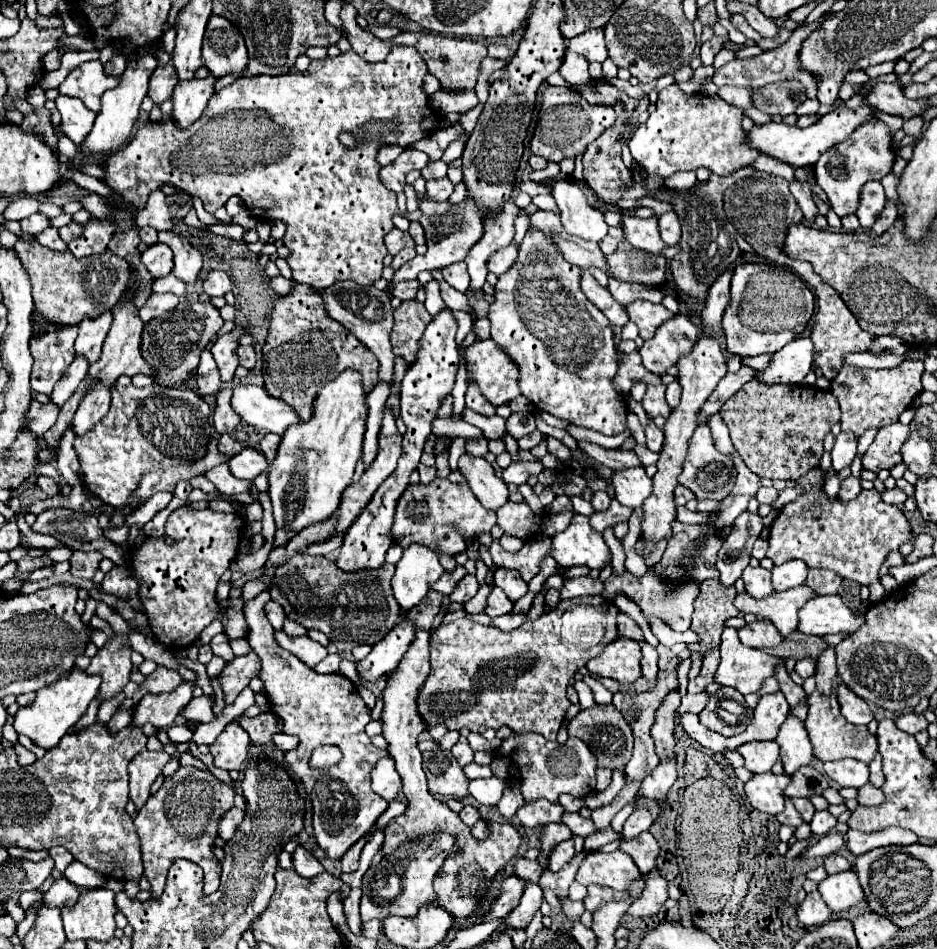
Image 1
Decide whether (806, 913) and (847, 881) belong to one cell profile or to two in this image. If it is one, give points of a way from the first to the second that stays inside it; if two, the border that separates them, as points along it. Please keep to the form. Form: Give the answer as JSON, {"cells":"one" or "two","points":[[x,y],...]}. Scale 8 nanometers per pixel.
{"cells":"two","points":[[818,890],[825,903],[827,903],[828,908],[831,908],[835,915]]}

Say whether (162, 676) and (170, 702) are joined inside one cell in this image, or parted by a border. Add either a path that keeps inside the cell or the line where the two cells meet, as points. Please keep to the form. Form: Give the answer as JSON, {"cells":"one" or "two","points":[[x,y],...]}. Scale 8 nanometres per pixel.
{"cells":"two","points":[[135,704],[137,704],[146,694],[172,693],[172,690],[177,690],[180,687],[180,684],[185,681]]}

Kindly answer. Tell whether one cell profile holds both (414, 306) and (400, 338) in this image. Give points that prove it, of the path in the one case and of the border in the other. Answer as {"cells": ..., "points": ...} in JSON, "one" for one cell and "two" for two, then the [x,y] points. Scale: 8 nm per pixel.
{"cells":"one","points":[[413,323]]}

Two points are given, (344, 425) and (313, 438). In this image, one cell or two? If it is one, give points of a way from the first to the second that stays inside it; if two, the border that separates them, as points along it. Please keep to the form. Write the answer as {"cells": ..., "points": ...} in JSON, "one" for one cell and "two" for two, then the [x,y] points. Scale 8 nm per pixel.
{"cells":"one","points":[[329,432]]}

